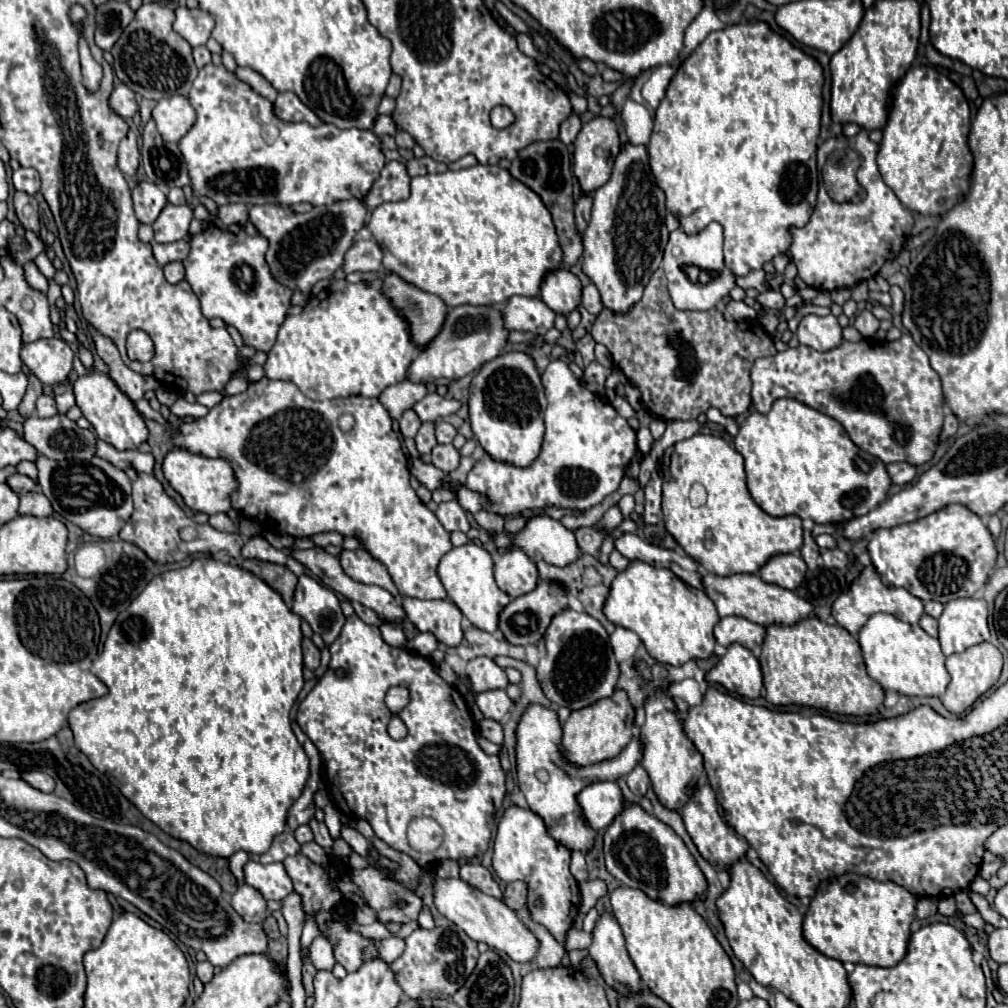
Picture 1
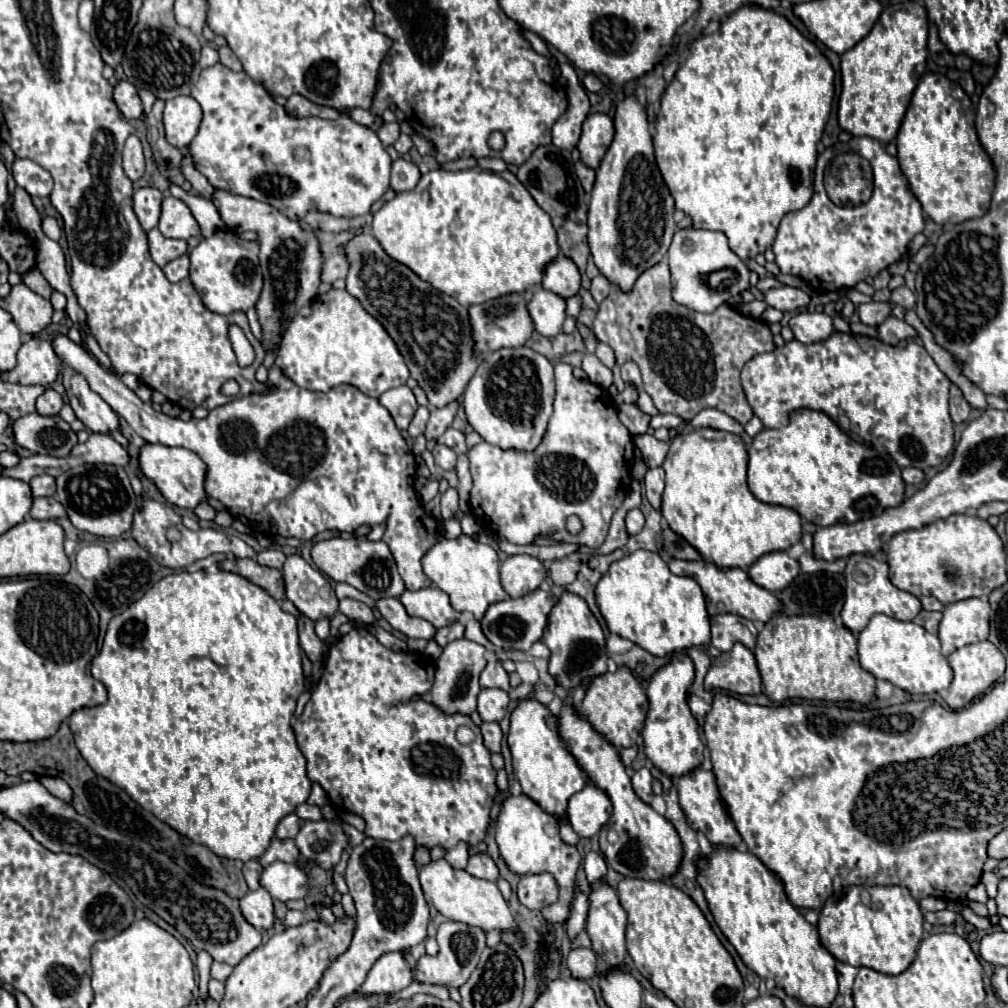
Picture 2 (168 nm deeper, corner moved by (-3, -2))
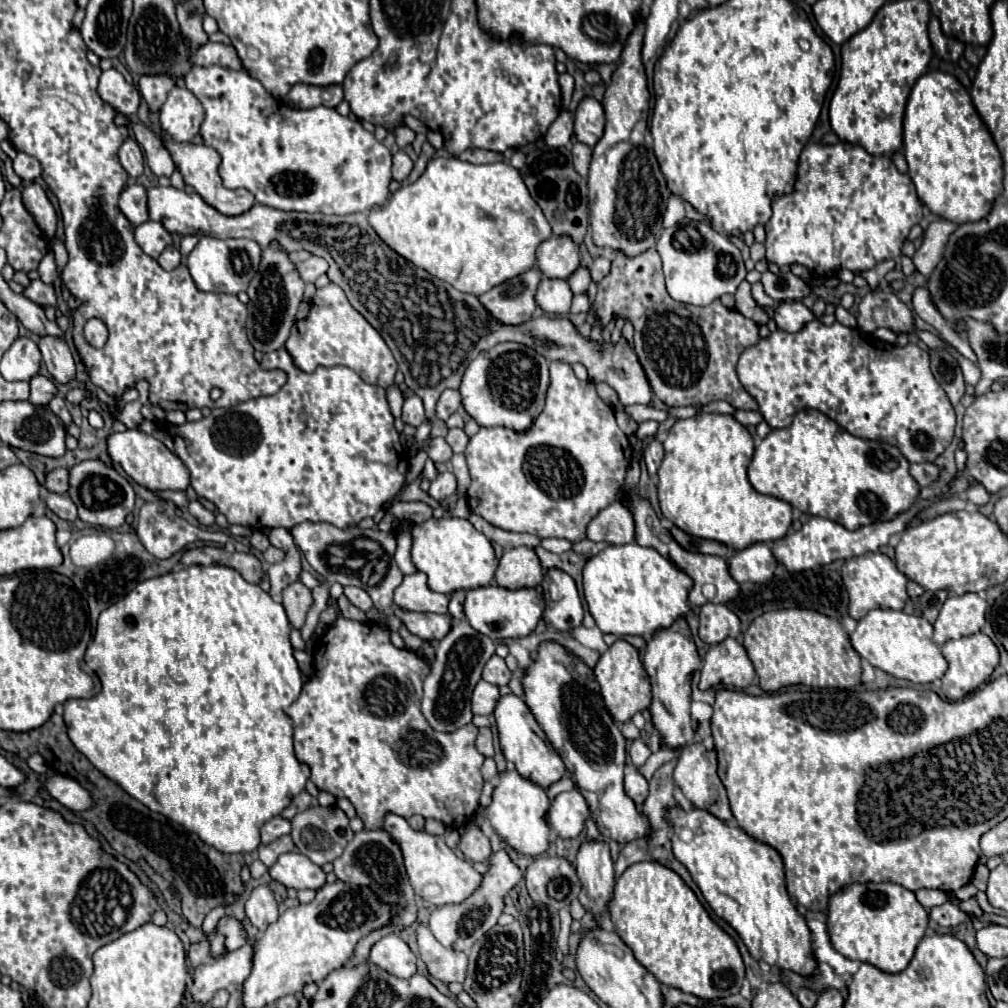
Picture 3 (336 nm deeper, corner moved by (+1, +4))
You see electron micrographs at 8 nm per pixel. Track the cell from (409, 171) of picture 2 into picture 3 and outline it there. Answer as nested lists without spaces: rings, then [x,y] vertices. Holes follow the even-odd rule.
[[[398,151],[393,155],[391,173],[395,181],[405,181],[409,177],[411,169],[413,169],[413,161],[405,152]]]

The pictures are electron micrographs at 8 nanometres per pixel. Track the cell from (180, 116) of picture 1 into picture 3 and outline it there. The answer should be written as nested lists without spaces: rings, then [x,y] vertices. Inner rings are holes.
[[[175,87],[161,107],[161,127],[175,141],[191,141],[203,123],[203,105],[185,89]]]

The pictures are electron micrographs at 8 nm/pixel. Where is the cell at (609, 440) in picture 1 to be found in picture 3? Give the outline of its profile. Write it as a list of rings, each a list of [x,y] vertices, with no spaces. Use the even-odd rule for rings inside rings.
[[[553,361],[547,403],[533,425],[521,433],[507,427],[481,427],[479,433],[471,437],[465,459],[471,475],[467,501],[473,513],[505,531],[559,537],[575,543],[585,539],[587,523],[621,493],[631,461],[631,445],[615,423],[613,409],[599,399],[595,385],[591,381],[579,381],[571,365]]]

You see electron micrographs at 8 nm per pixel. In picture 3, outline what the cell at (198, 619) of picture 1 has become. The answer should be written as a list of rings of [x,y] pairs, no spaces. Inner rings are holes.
[[[189,565],[175,573],[165,573],[141,581],[127,597],[107,607],[97,621],[97,631],[87,647],[85,663],[101,679],[101,691],[91,699],[67,699],[65,701],[65,725],[71,743],[109,779],[119,783],[131,797],[147,805],[155,813],[163,813],[167,819],[179,823],[187,831],[197,833],[211,847],[221,853],[249,853],[261,843],[259,829],[271,817],[281,815],[281,811],[297,797],[309,779],[309,769],[295,757],[293,749],[293,725],[285,709],[301,693],[301,673],[293,657],[293,647],[289,643],[289,619],[281,603],[273,601],[259,585],[247,583],[235,569],[223,565]]]

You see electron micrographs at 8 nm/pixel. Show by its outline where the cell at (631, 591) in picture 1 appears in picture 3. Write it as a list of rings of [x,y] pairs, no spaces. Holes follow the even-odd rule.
[[[637,543],[629,545],[609,545],[607,549],[599,551],[595,557],[587,559],[587,565],[583,567],[583,595],[589,607],[591,617],[595,619],[597,627],[603,633],[613,635],[641,635],[649,637],[653,631],[671,627],[671,623],[679,617],[687,617],[691,613],[691,607],[687,605],[687,593],[691,589],[693,581],[679,571],[669,559],[661,557],[651,547],[641,547]]]

